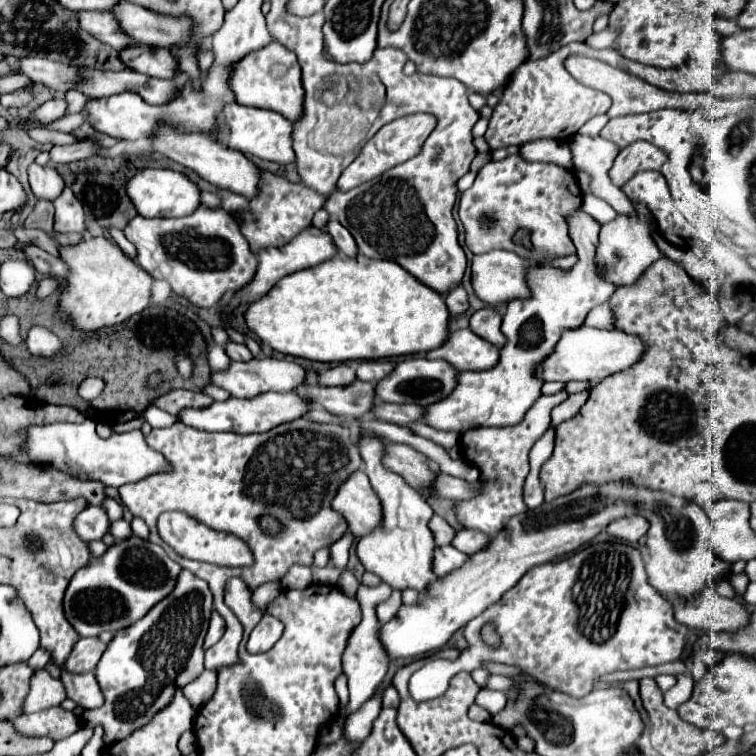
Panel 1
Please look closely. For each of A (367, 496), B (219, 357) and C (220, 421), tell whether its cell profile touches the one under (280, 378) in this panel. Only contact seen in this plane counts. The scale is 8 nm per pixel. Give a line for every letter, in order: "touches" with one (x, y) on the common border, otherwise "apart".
A: apart
B: touches (223, 371)
C: touches (262, 393)

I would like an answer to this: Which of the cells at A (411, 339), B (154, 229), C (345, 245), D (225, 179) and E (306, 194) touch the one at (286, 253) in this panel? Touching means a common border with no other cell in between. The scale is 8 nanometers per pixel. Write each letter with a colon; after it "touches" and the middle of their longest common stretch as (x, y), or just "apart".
A: touches (292, 273)
B: touches (246, 283)
C: touches (333, 240)
D: apart
E: touches (284, 243)

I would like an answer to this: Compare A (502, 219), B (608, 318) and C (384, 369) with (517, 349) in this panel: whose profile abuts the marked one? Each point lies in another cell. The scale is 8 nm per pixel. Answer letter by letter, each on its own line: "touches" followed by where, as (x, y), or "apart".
A: touches (568, 229)
B: touches (593, 308)
C: apart

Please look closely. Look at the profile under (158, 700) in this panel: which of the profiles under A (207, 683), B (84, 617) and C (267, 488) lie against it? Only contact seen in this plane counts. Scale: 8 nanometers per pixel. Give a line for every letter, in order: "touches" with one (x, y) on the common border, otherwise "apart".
A: touches (192, 679)
B: touches (153, 606)
C: touches (206, 584)

